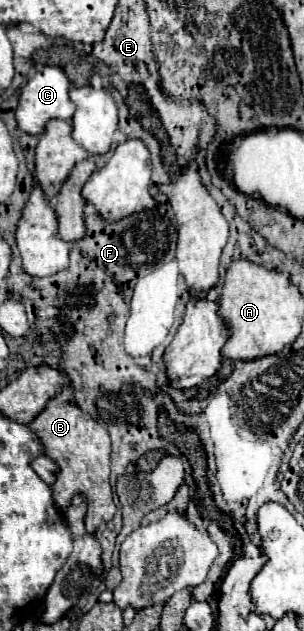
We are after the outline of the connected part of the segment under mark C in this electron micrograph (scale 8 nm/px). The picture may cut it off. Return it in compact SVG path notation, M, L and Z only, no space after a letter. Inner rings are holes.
M44 66L40 68L28 82L26 86L22 88L20 92L20 98L18 98L18 108L16 108L16 122L18 122L18 128L26 134L42 134L44 130L44 124L50 120L50 118L62 118L62 120L68 120L72 118L74 114L74 104L68 96L70 92L70 82L64 74L62 68L58 66Z

